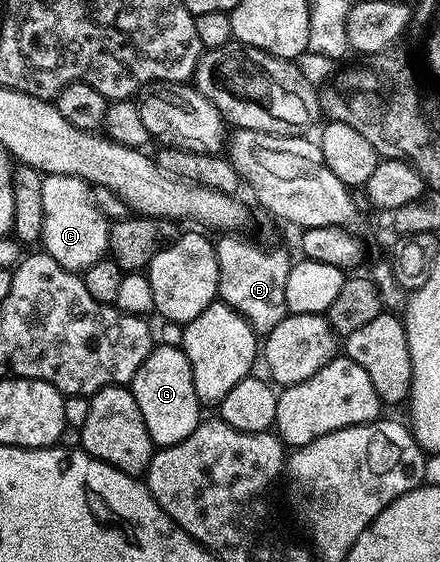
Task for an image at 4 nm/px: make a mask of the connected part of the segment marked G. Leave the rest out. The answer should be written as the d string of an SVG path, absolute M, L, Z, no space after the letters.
M159 344L151 349L148 359L140 363L128 388L136 399L136 407L140 407L140 415L144 415L144 427L148 427L148 435L155 446L180 443L188 439L188 435L192 435L199 425L200 402L196 395L196 383L192 383L192 367L186 352L179 346Z

